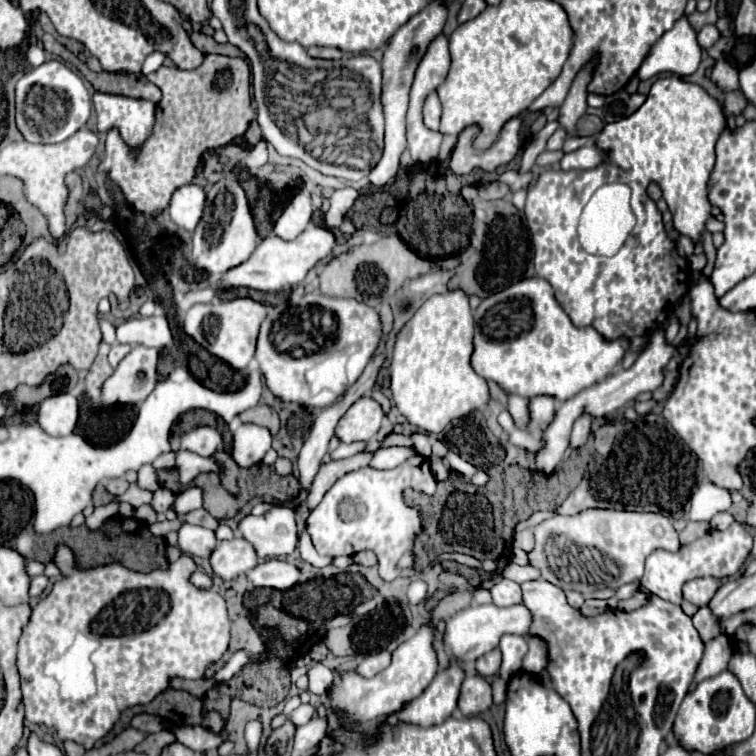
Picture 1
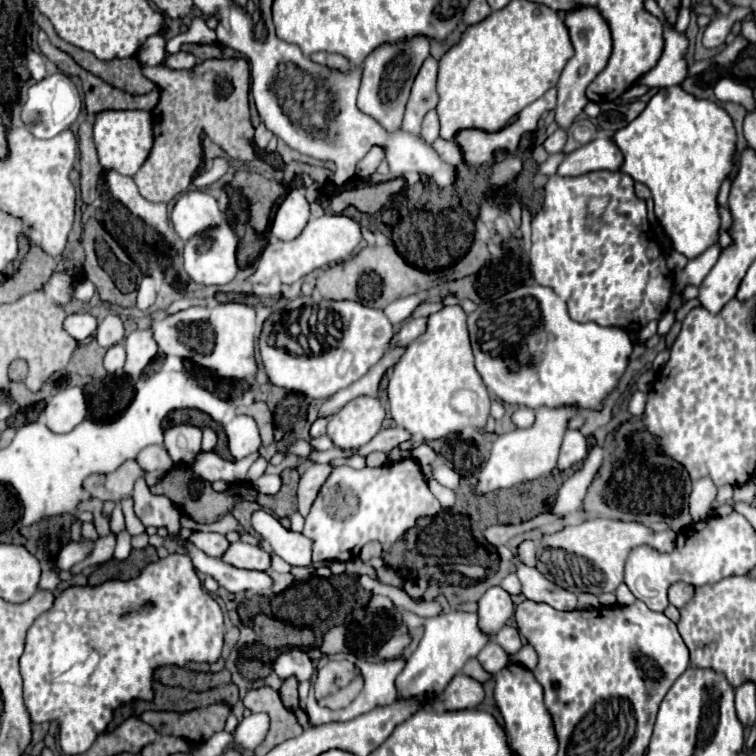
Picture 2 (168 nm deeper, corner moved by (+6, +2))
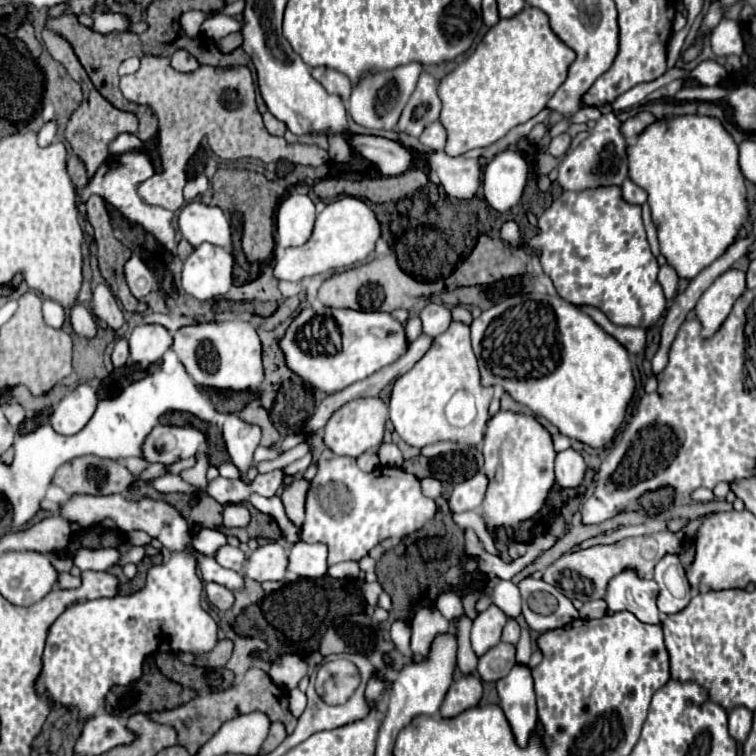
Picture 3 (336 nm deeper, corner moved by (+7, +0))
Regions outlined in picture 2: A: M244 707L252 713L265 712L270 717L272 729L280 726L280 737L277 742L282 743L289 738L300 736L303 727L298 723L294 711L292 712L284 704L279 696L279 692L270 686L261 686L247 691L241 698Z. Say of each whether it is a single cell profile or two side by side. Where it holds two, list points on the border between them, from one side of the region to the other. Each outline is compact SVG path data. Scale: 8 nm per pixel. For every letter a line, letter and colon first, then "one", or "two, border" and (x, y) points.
A: one

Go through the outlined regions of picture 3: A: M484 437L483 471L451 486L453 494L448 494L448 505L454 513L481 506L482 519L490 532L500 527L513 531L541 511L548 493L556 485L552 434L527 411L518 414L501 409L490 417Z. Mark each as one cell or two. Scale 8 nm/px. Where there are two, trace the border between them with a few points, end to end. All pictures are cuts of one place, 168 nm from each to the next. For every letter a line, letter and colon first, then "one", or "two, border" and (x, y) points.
A: two, border (483, 470), (487, 477), (487, 487), (481, 506)

